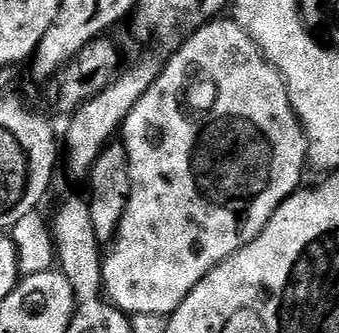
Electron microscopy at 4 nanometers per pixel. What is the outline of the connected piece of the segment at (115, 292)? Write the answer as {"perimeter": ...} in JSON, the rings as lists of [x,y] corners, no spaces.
{"perimeter":[[[212,19],[182,41],[184,44],[176,50],[175,57],[164,63],[163,70],[153,82],[153,86],[149,86],[149,90],[137,102],[137,106],[133,106],[133,110],[123,122],[121,140],[126,147],[131,167],[131,193],[127,199],[127,209],[123,211],[119,223],[118,233],[103,258],[104,293],[122,312],[135,316],[170,316],[177,310],[177,306],[181,306],[181,302],[193,290],[193,286],[197,286],[197,282],[201,282],[201,278],[209,274],[209,270],[213,270],[222,260],[229,259],[237,250],[258,238],[269,218],[273,218],[275,211],[293,193],[300,191],[304,183],[303,167],[306,169],[309,164],[307,133],[303,131],[303,123],[293,110],[287,93],[287,83],[283,81],[283,75],[267,60],[262,50],[255,45],[251,35],[240,24],[236,24],[234,19],[223,19]]]}

